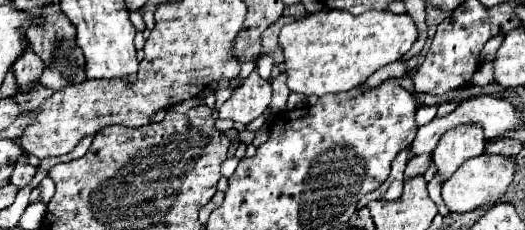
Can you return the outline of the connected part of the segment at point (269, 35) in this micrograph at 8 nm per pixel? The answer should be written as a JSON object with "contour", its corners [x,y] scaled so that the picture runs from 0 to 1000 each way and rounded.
{"contour":[[[535,70],[524,104],[516,104],[501,148],[497,148],[497,235],[512,235],[524,252],[524,278],[535,278],[539,270],[539,226],[531,226],[528,209],[528,157],[531,157],[531,130],[535,113],[550,104],[554,78],[543,78]]]}

